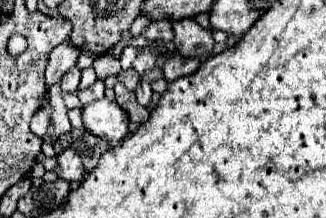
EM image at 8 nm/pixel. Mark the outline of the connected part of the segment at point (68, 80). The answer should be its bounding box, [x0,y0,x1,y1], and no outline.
[61,68,81,92]

